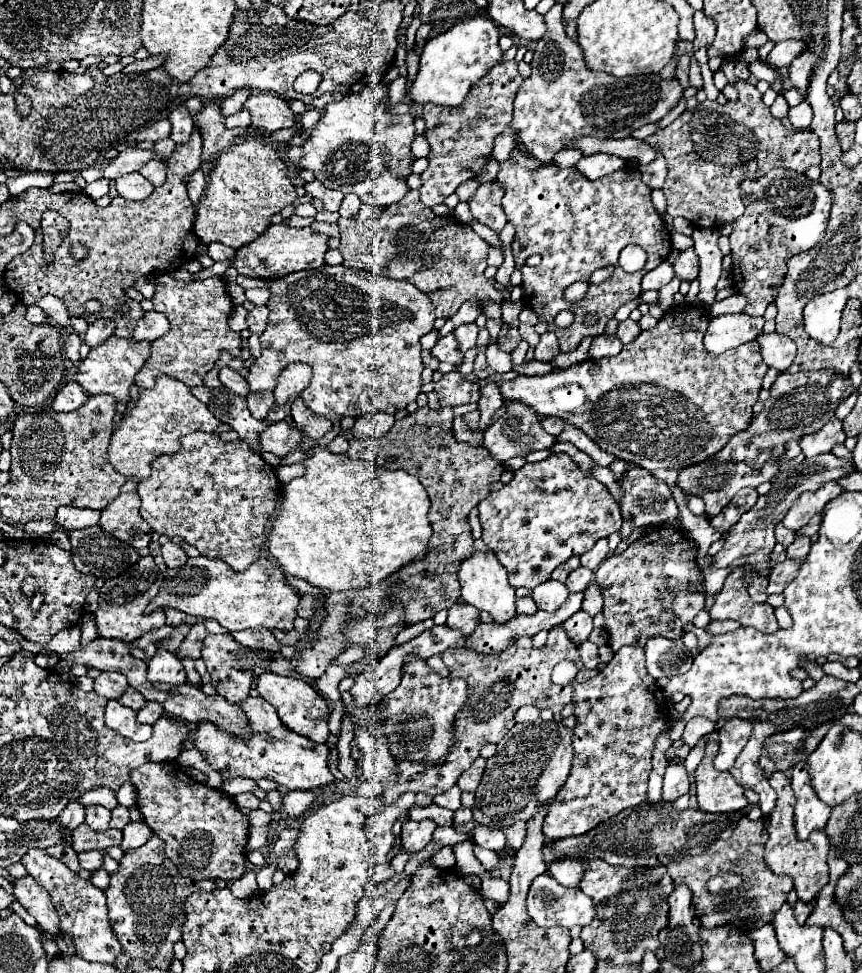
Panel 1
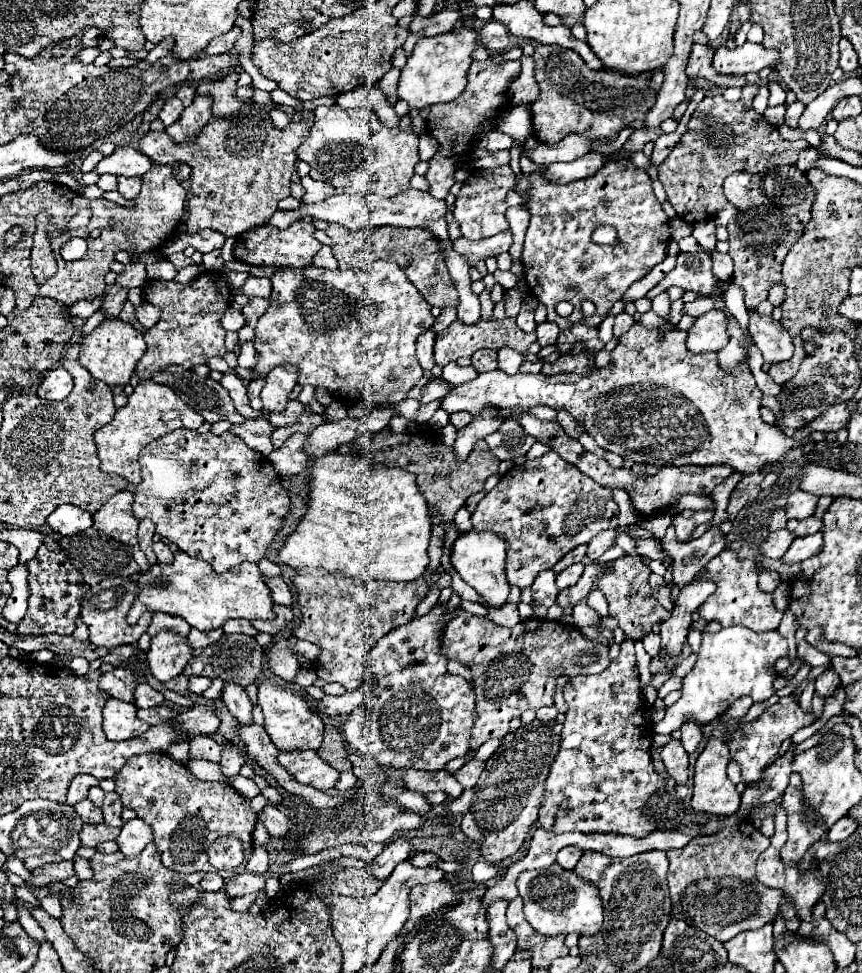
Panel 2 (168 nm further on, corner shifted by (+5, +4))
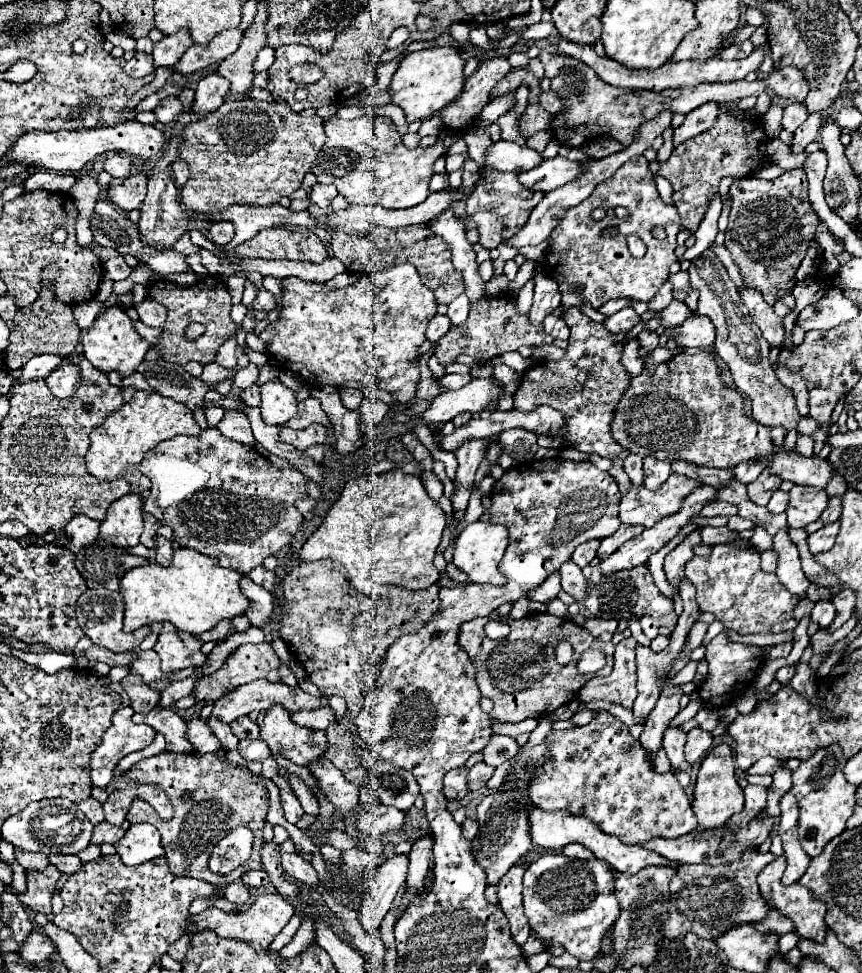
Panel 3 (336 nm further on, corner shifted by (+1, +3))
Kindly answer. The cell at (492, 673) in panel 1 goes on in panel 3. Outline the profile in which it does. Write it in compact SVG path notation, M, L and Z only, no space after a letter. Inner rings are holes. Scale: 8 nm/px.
M527 614L521 620L511 618L511 632L503 640L491 640L483 632L487 618L473 618L461 626L459 644L471 656L477 668L477 684L485 698L493 700L491 722L521 722L525 718L543 718L553 714L563 704L577 698L577 692L587 680L595 674L581 674L577 670L579 656L587 648L597 648L605 654L607 664L597 672L607 676L613 670L613 652L611 642L599 642L583 627L577 628L573 622L551 616L551 614ZM561 640L567 640L575 648L575 660L569 666L559 666L555 660L555 648Z

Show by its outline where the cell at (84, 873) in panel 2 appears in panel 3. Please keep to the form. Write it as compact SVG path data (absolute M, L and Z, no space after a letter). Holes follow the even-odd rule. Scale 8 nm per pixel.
M51 854L49 862L57 866L63 874L75 874L81 868L81 860L77 856L61 856L61 854Z

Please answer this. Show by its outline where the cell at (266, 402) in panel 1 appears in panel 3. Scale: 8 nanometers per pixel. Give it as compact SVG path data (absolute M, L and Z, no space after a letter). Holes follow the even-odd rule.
M253 384L251 388L239 392L239 400L245 402L247 406L251 406L251 408L257 408L259 400L261 400L261 396L259 396L259 384Z

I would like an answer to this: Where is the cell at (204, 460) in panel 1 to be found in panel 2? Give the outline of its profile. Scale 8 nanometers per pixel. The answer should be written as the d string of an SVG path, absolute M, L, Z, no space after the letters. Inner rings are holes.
M177 429L149 443L139 453L141 483L135 491L135 519L151 519L161 537L167 537L181 551L205 559L217 573L227 573L243 561L263 559L267 545L281 529L281 519L289 513L289 495L275 473L271 461L249 449L243 439L233 433L213 435L189 429Z

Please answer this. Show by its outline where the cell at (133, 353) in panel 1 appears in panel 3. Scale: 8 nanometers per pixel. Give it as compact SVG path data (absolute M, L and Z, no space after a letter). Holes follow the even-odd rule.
M119 306L107 308L107 310L93 322L93 326L83 334L81 344L83 344L83 354L85 354L85 358L87 358L93 366L97 366L97 368L99 368L101 372L105 372L105 374L111 372L111 370L117 370L123 378L125 378L125 376L131 376L131 374L135 372L135 368L143 362L147 350L151 348L151 344L145 342L145 340L137 334L131 318L129 318L129 316L125 314L125 310L121 310Z

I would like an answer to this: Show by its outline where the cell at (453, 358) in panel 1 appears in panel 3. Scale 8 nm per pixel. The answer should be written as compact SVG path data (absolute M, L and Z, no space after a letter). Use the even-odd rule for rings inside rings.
M484 295L482 299L472 303L469 318L459 326L451 326L449 332L439 340L435 356L439 358L439 362L443 366L451 364L461 354L467 354L467 356L475 358L475 362L483 364L505 352L517 350L523 344L537 346L537 344L551 344L551 342L553 342L553 338L549 334L545 334L541 324L531 324L527 316L517 312L515 302L511 302L509 298L489 299Z

